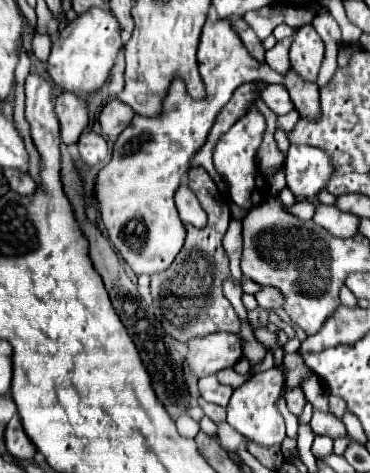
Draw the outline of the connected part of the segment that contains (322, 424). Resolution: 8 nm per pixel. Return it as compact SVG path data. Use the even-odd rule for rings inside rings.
M313 410L311 416L311 428L315 434L325 434L325 436L345 436L345 426L341 420L337 420L333 414L317 412Z

